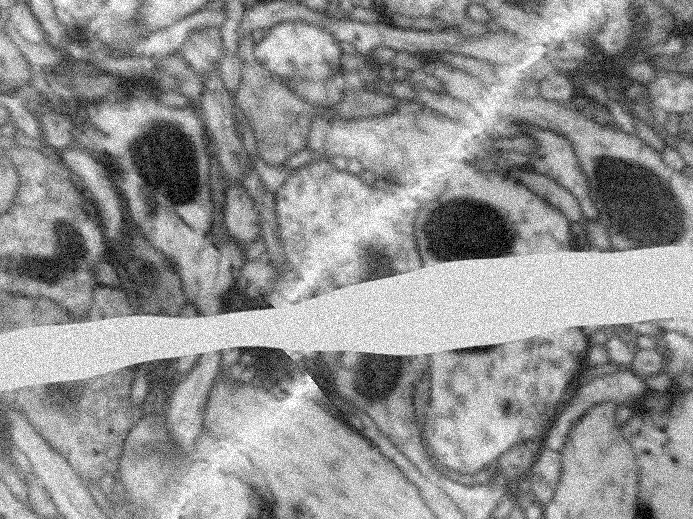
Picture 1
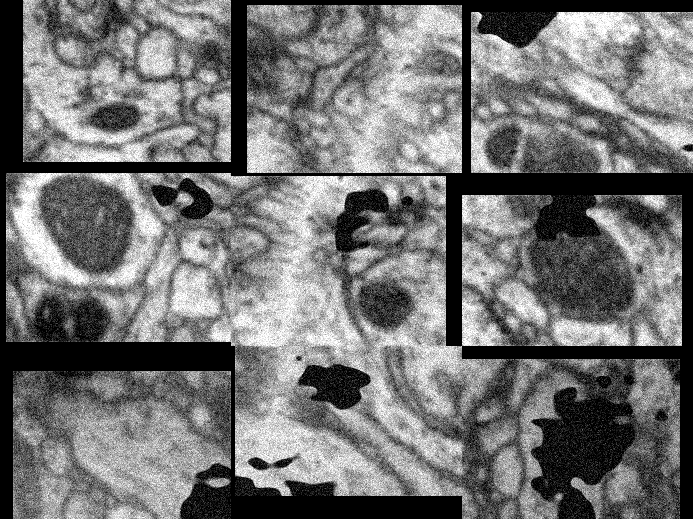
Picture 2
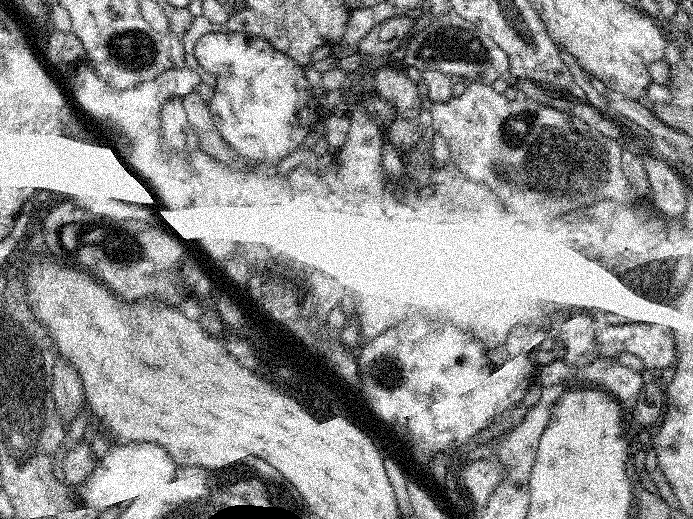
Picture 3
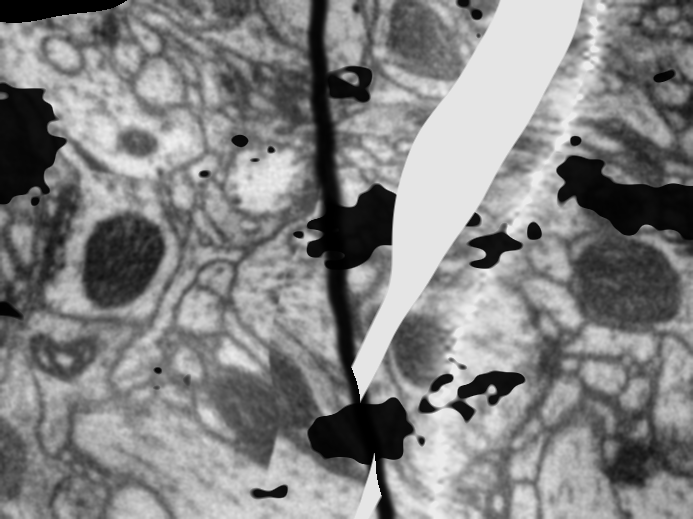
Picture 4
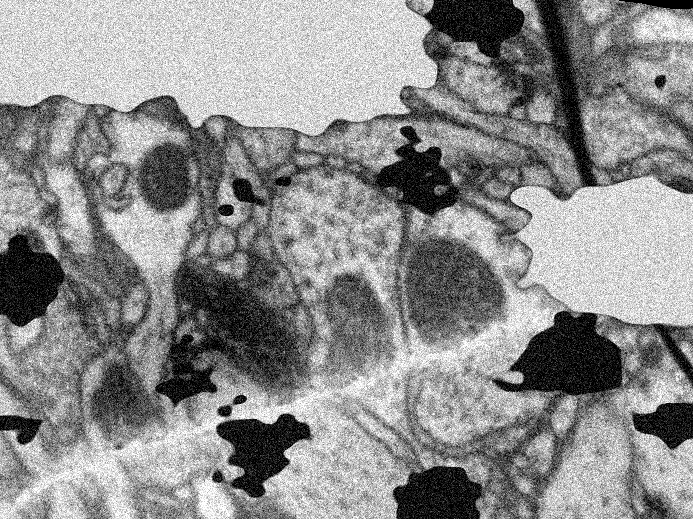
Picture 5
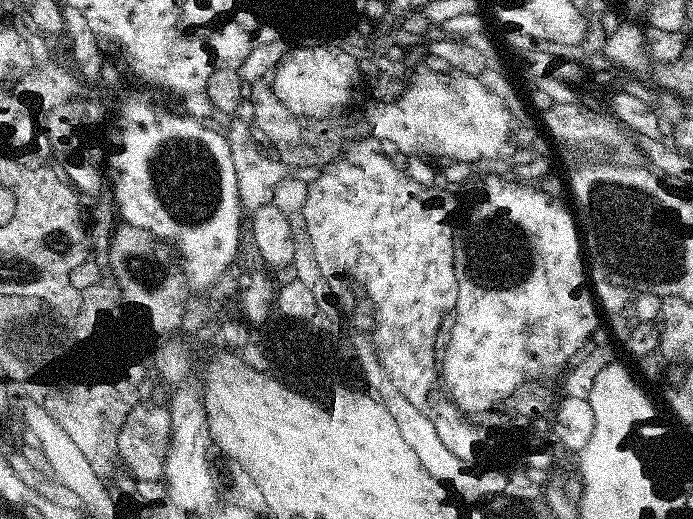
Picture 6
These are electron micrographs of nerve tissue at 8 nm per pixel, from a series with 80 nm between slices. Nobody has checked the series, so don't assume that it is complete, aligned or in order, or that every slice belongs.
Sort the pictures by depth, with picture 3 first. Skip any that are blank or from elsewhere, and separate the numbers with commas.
3, 2, 4, 6, 1, 5

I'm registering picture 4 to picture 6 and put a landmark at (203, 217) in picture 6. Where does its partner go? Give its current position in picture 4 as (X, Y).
(130, 299)

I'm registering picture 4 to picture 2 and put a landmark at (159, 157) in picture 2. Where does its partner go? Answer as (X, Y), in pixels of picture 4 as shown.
(180, 198)

